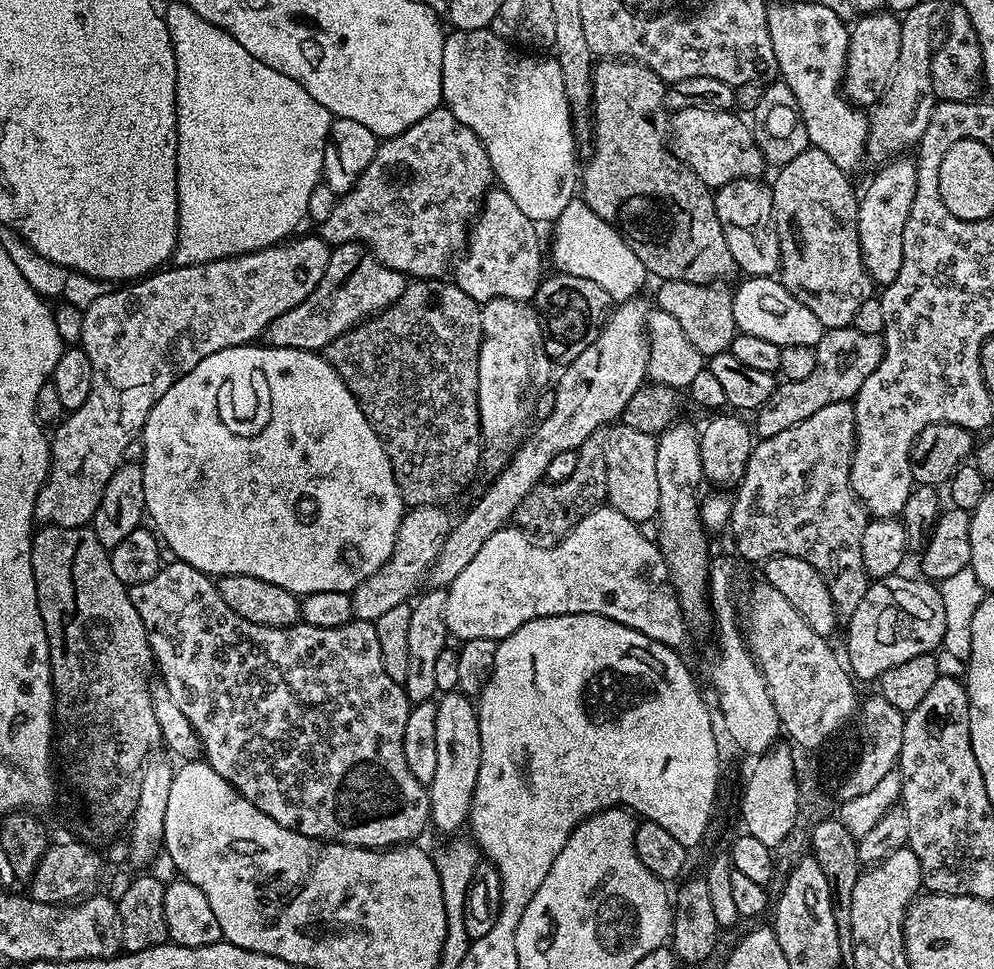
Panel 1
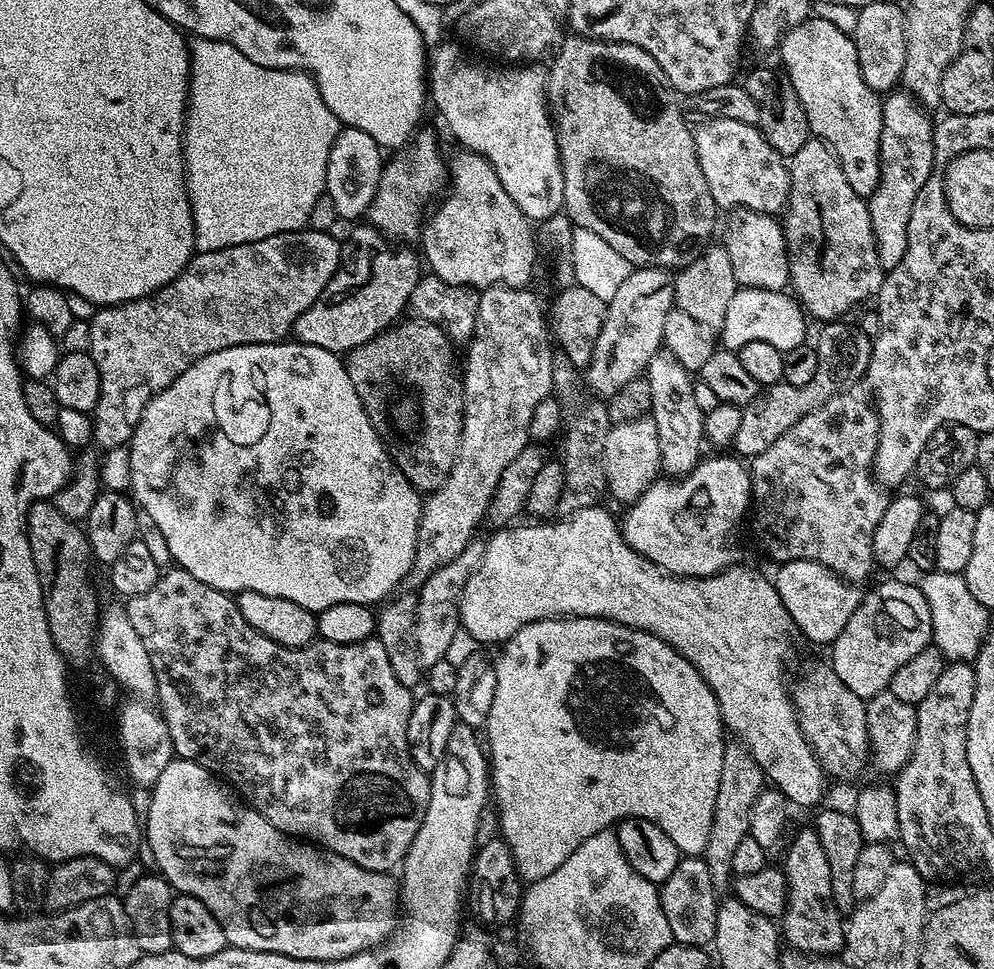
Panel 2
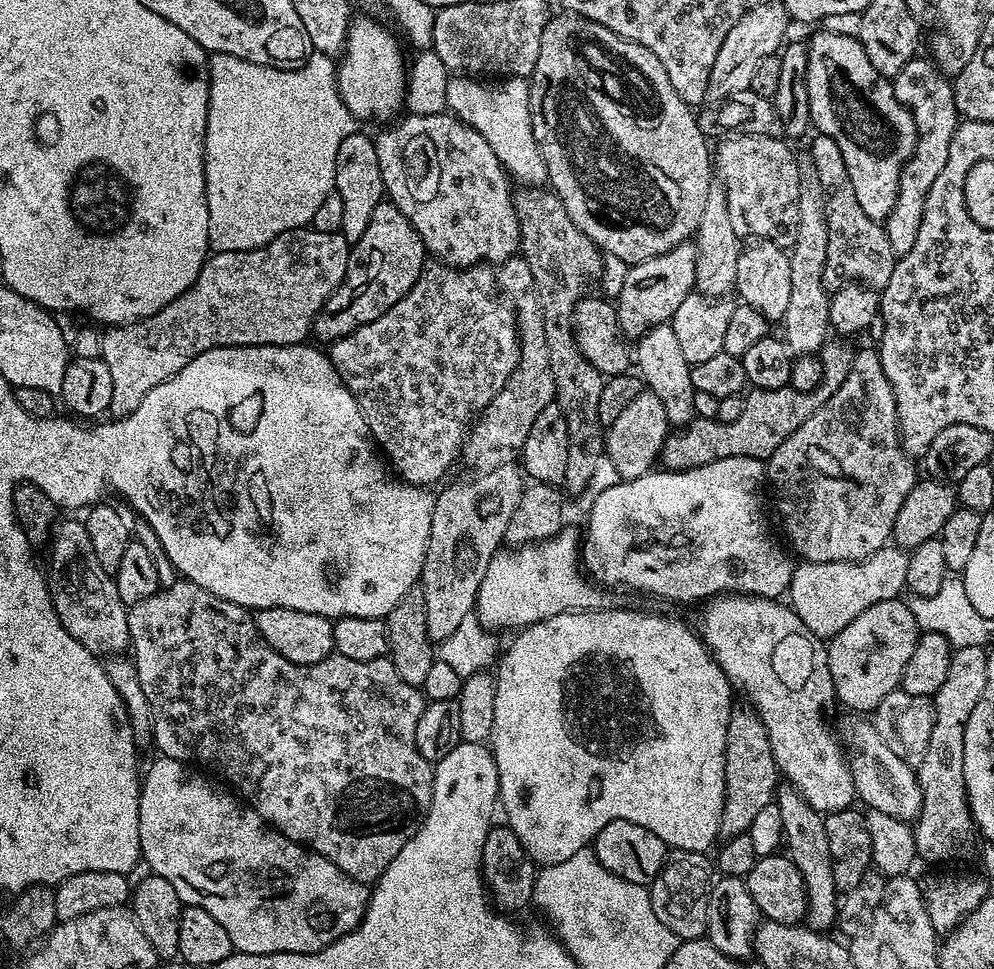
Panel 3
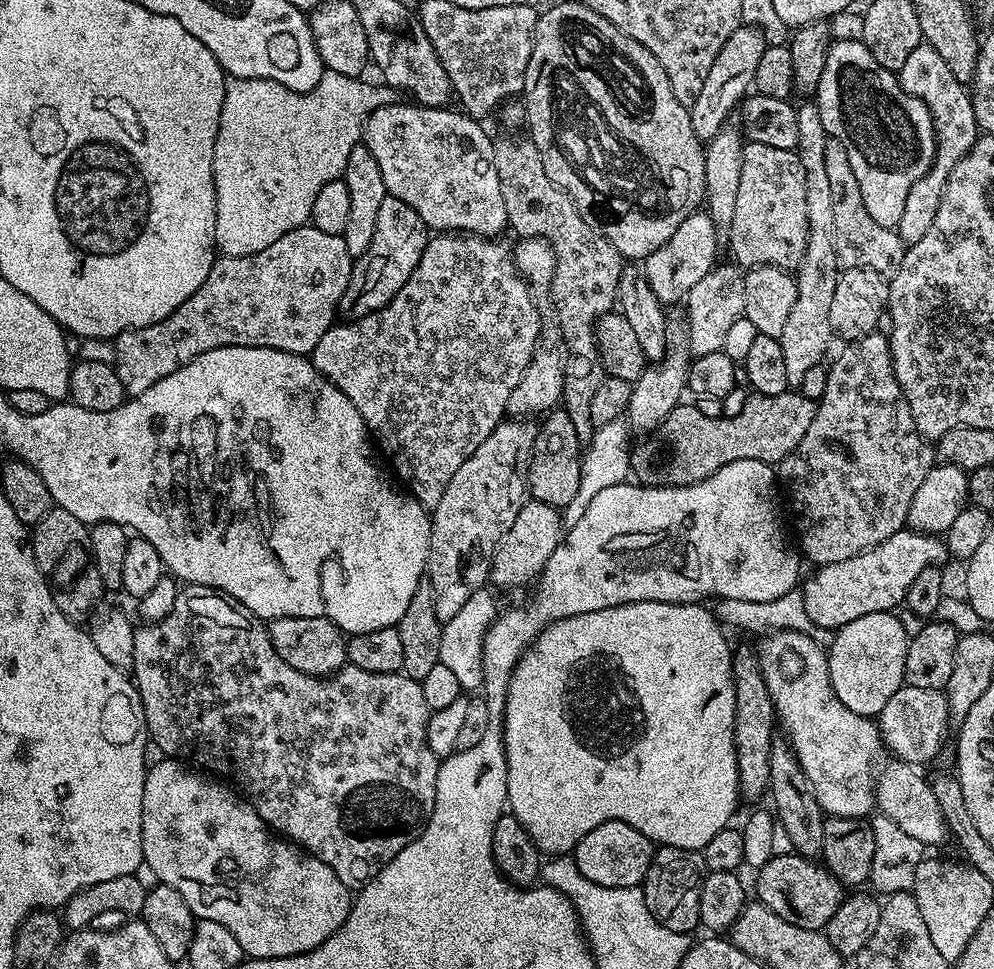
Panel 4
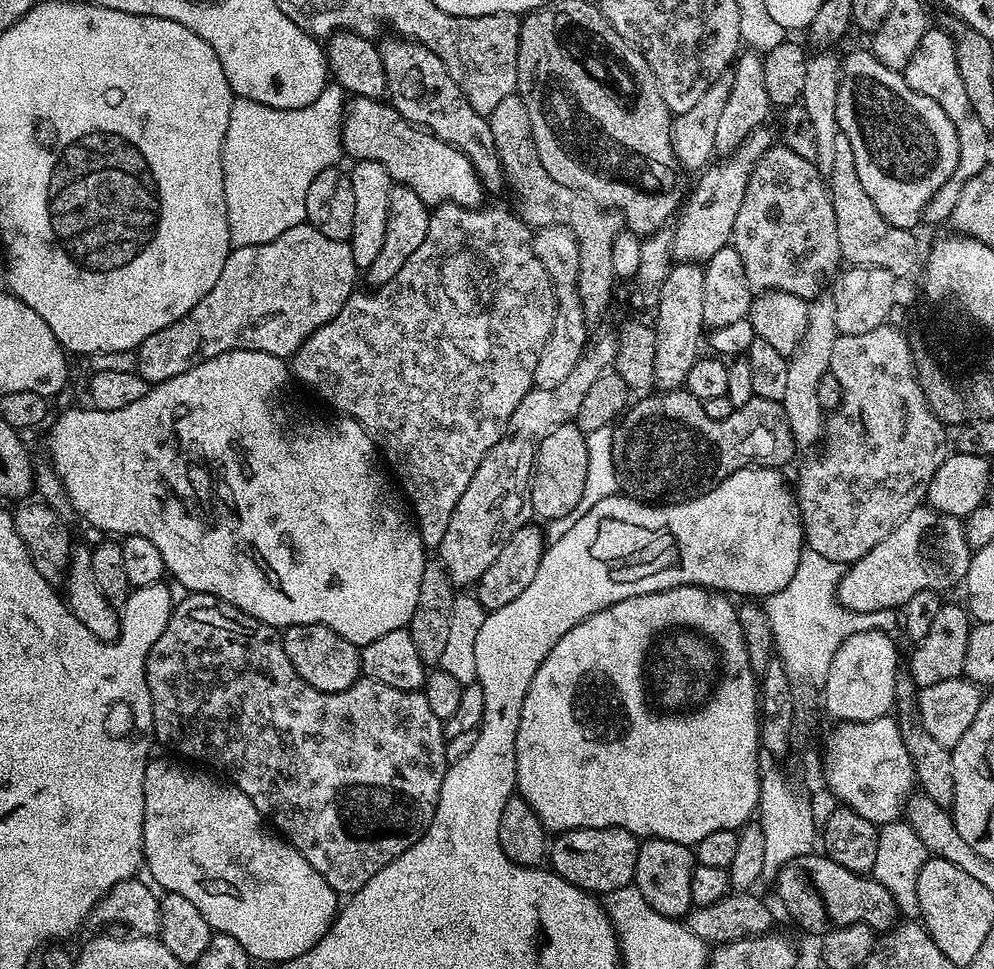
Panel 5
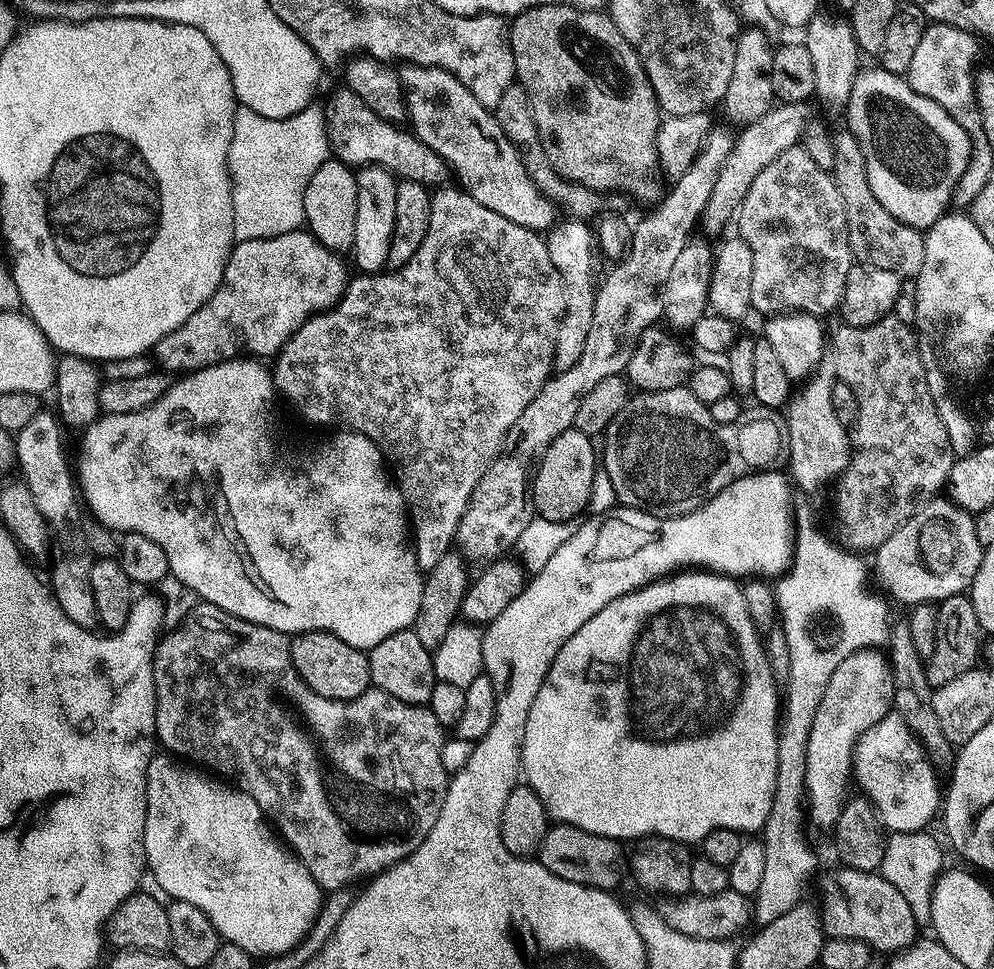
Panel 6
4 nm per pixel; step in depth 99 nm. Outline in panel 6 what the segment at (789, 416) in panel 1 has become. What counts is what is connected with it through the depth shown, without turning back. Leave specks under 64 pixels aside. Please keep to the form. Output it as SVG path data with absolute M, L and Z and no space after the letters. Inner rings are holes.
M687 387L675 388L674 390L658 390L657 392L637 391L635 394L629 395L626 406L622 406L622 410L618 410L618 414L614 414L614 418L610 422L603 440L602 470L609 476L610 483L614 486L616 499L623 507L636 508L640 512L649 512L655 516L681 516L687 512L694 511L695 508L701 508L708 499L719 494L726 486L730 486L730 482L745 476L749 470L771 469L775 465L772 463L779 456L781 459L782 453L786 448L786 420L777 409L748 406L745 407L744 412L738 418L738 422L729 422L726 426L718 426L710 418L708 405L698 402L698 398L694 398L694 394L690 394Z

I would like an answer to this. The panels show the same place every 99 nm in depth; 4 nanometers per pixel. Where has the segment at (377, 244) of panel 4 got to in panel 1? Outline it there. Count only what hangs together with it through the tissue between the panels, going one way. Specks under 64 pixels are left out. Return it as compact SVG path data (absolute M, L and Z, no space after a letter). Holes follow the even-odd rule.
M338 244L332 248L332 257L326 266L326 274L322 274L322 282L314 286L314 290L303 300L294 306L294 310L286 310L286 314L278 314L274 322L265 330L262 340L265 345L273 348L293 348L294 350L306 350L319 353L328 347L334 338L349 332L351 328L357 328L361 322L376 316L382 310L386 310L398 298L402 298L406 287L406 278L398 270L390 270L376 257L375 254L362 244Z

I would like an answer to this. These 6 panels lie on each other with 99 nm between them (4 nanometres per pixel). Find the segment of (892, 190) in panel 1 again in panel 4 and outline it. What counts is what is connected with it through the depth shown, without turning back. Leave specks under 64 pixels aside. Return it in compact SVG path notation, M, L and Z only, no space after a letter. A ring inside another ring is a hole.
M921 42L906 58L906 66L898 73L902 90L914 98L924 102L930 110L934 130L936 131L936 163L914 186L910 186L910 194L906 194L906 206L902 209L902 218L898 218L895 230L907 246L919 242L934 223L934 214L938 214L938 202L942 202L942 190L946 186L946 178L950 178L950 170L959 162L960 157L967 156L972 144L976 141L978 129L974 118L974 106L965 81L954 78L950 74L950 66L942 62L936 48Z

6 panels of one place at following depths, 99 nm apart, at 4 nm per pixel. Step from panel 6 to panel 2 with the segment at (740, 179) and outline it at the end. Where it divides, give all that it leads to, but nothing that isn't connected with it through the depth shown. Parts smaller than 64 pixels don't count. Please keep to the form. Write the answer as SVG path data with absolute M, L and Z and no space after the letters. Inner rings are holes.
M636 268L622 286L615 291L614 298L610 298L604 310L602 330L594 342L594 350L590 362L586 365L586 388L590 393L597 392L597 397L607 398L613 396L626 382L639 380L645 375L650 358L654 358L661 351L664 342L664 327L666 318L672 313L676 302L674 294L673 277L662 268Z

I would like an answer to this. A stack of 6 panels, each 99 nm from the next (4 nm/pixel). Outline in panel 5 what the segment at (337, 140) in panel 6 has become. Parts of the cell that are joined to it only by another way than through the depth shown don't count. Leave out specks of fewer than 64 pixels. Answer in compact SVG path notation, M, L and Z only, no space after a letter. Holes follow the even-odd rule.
M352 96L347 101L344 123L340 125L340 143L343 151L352 155L353 161L382 162L395 183L410 186L426 205L449 203L463 208L479 208L485 203L486 189L466 154L409 120L403 120L391 103L383 99Z

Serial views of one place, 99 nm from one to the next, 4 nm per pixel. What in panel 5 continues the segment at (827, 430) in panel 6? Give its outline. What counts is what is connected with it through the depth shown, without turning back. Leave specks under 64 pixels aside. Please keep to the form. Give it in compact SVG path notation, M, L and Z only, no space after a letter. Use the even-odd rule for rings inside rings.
M821 294L809 303L806 334L789 359L786 394L782 401L792 436L801 449L808 448L811 444L819 445L824 435L826 414L822 406L818 406L818 381L822 378L822 374L830 371L830 354L834 354L837 335L834 298L830 294Z

